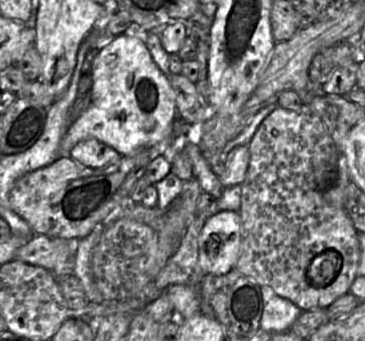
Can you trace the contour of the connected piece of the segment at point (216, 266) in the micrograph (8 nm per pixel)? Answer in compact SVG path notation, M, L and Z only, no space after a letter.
M217 211L205 219L198 238L199 264L205 274L222 275L235 267L241 250L238 211Z

